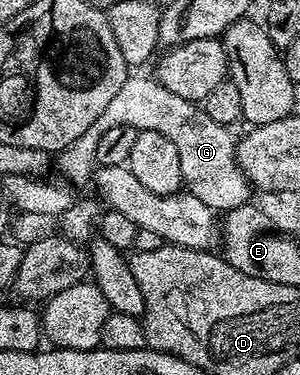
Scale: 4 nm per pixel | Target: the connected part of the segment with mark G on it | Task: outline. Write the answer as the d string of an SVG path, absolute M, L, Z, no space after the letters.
M129 76L125 84L121 84L117 96L109 100L109 108L101 125L91 126L85 136L73 140L69 148L61 151L57 166L63 169L64 176L75 182L83 182L86 178L88 181L92 177L97 156L97 140L101 140L104 130L117 128L117 124L129 124L138 130L152 130L161 132L161 136L169 136L181 156L181 174L186 191L197 196L197 200L201 200L211 210L226 212L250 201L251 185L236 164L236 139L231 138L232 131L217 124L217 120L209 120L202 105L169 92L169 88L162 86L153 76Z

